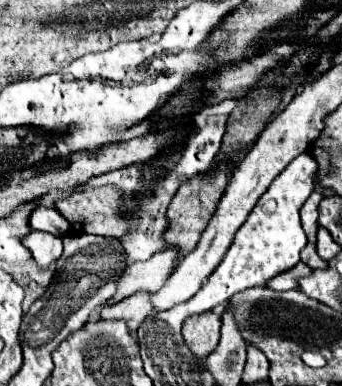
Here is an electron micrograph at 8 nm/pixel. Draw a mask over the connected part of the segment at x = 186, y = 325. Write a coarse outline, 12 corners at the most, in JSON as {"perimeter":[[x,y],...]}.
{"perimeter":[[213,310],[189,316],[183,338],[197,358],[219,342],[221,318]]}

